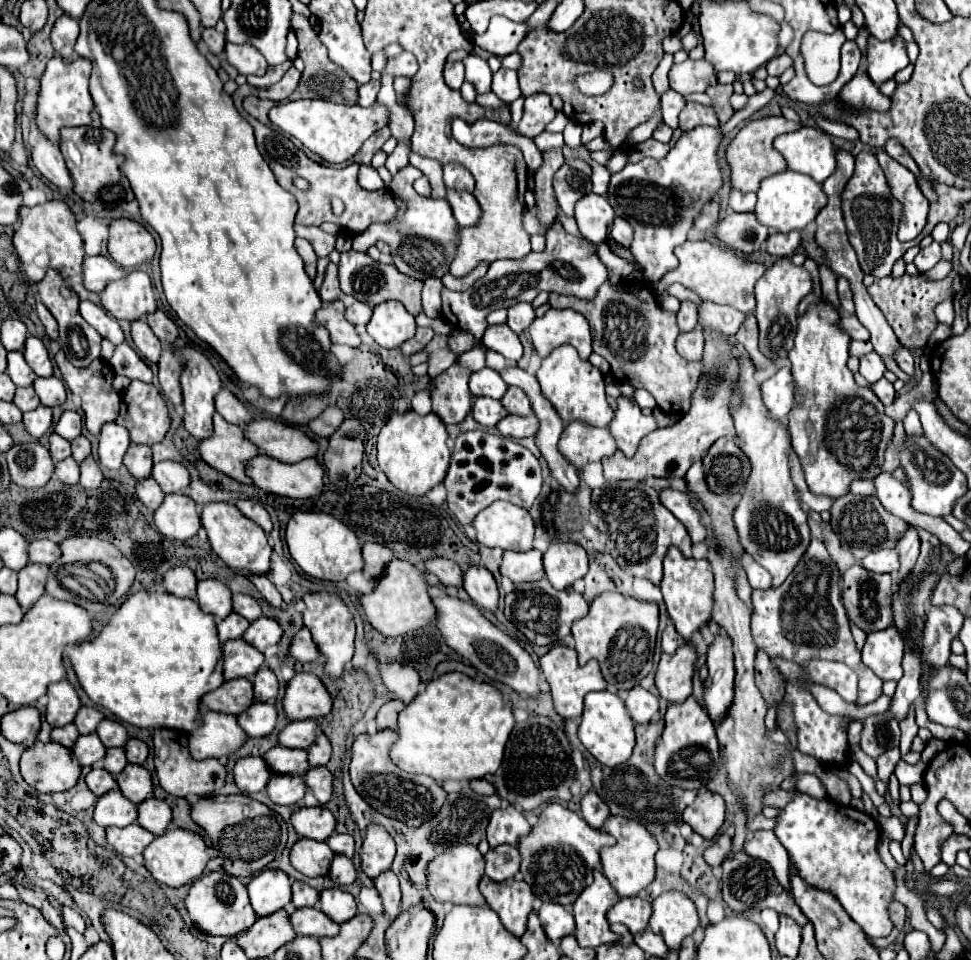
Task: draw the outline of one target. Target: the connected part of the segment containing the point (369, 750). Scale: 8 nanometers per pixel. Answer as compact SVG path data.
M381 731L375 735L359 735L353 743L353 759L349 765L351 781L357 793L379 813L405 823L407 827L419 827L423 821L429 821L443 807L447 793L435 779L417 777L403 773L389 757L391 745L397 741L395 731Z

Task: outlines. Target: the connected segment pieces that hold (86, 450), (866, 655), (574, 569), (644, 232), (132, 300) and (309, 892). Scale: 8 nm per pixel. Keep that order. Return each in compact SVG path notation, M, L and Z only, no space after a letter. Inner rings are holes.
M77 437L77 439L73 439L71 441L71 447L73 447L73 459L77 461L77 463L81 463L87 455L91 455L91 443L89 443L89 439L87 437Z
M889 625L879 633L867 635L867 643L863 647L863 663L873 669L873 673L883 681L899 681L899 677L903 675L903 647L905 641L903 637L899 637L899 629L895 629L895 625Z
M551 543L543 555L545 575L555 589L571 587L577 579L587 575L587 553L573 543Z
M695 127L685 131L675 147L663 159L645 157L639 163L627 163L619 173L611 175L611 183L607 189L607 201L615 209L615 215L625 217L633 225L633 241L629 245L631 255L643 267L643 275L647 281L659 281L663 273L669 273L677 265L675 247L687 241L687 231L693 227L695 217L699 215L703 203L715 197L723 183L723 169L717 161L717 147L721 141L721 133L717 127Z
M133 271L125 279L111 281L101 293L101 305L115 319L145 319L157 309L149 275L143 271Z
M295 881L293 883L293 905L297 909L301 907L313 907L319 901L319 891L315 891L313 887L309 887L303 881Z

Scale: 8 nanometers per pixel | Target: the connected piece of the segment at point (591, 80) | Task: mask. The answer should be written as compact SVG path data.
M595 71L577 77L577 87L585 95L603 95L613 85L613 77L607 71Z

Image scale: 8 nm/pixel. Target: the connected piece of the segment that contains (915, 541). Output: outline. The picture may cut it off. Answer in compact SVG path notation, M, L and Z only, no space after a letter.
M909 527L909 531L905 533L903 539L899 539L897 543L897 553L899 553L899 573L897 573L897 581L903 581L903 577L907 577L907 573L911 573L917 555L919 555L919 535L915 533L913 527Z

